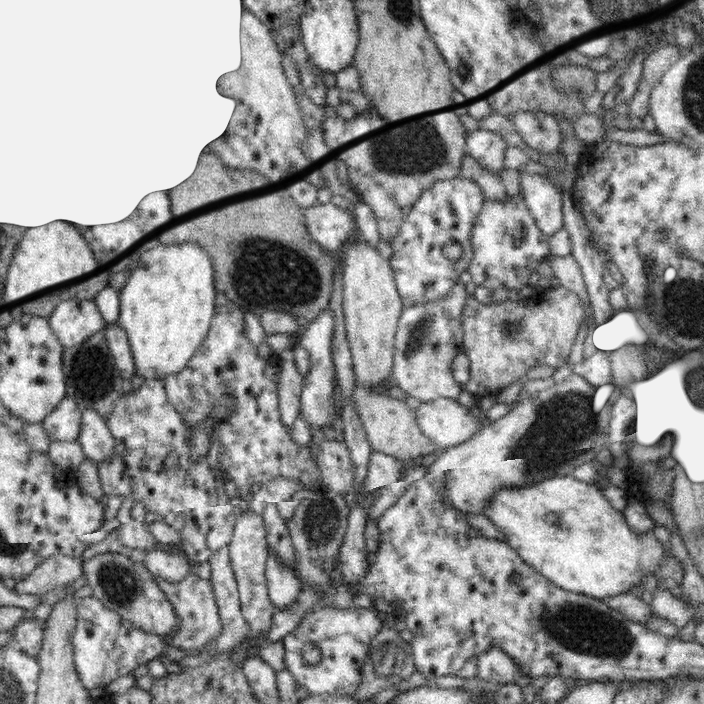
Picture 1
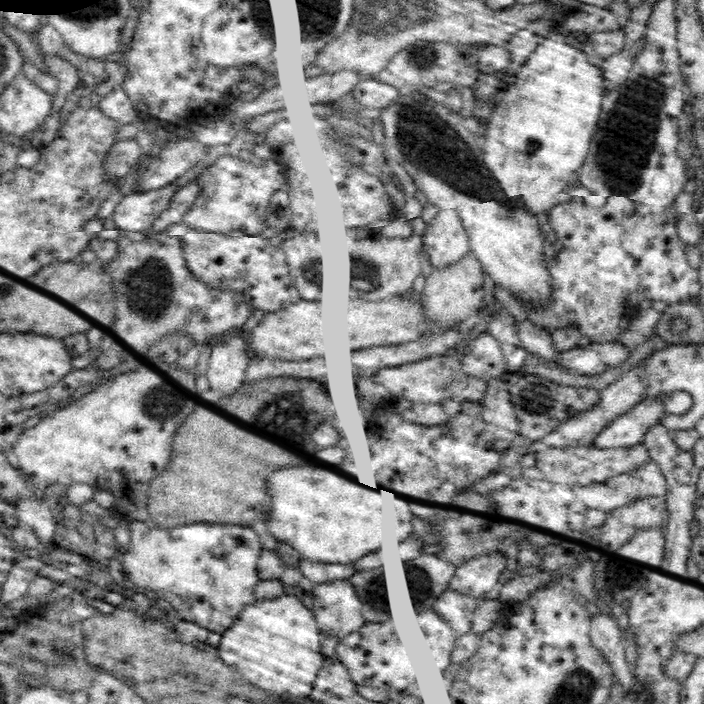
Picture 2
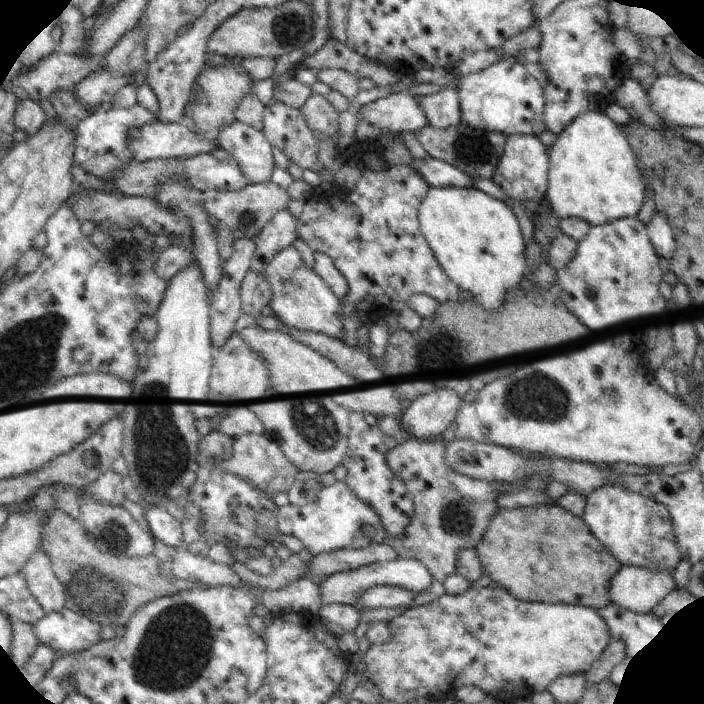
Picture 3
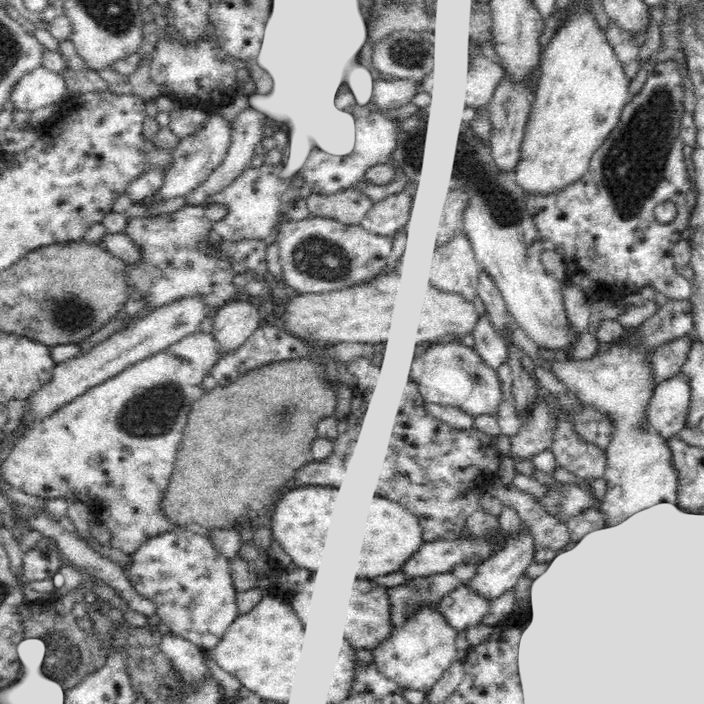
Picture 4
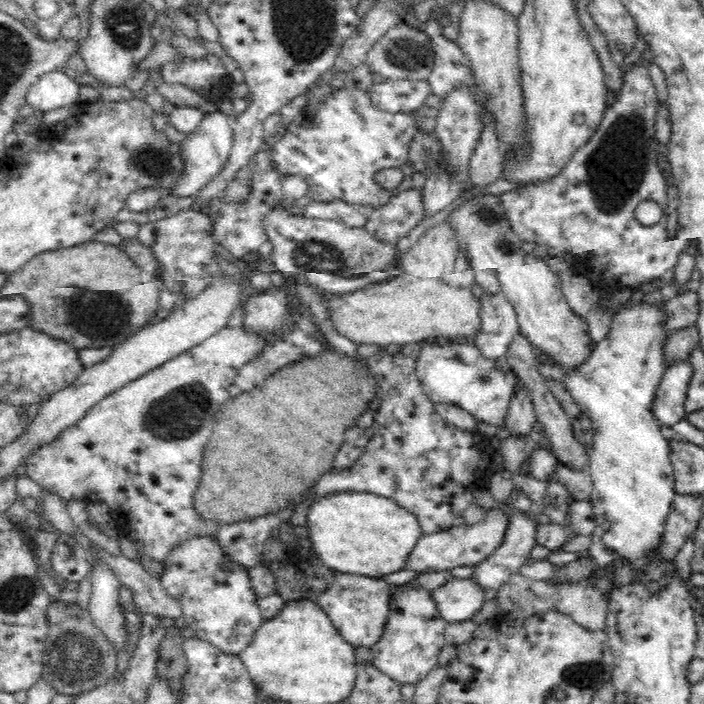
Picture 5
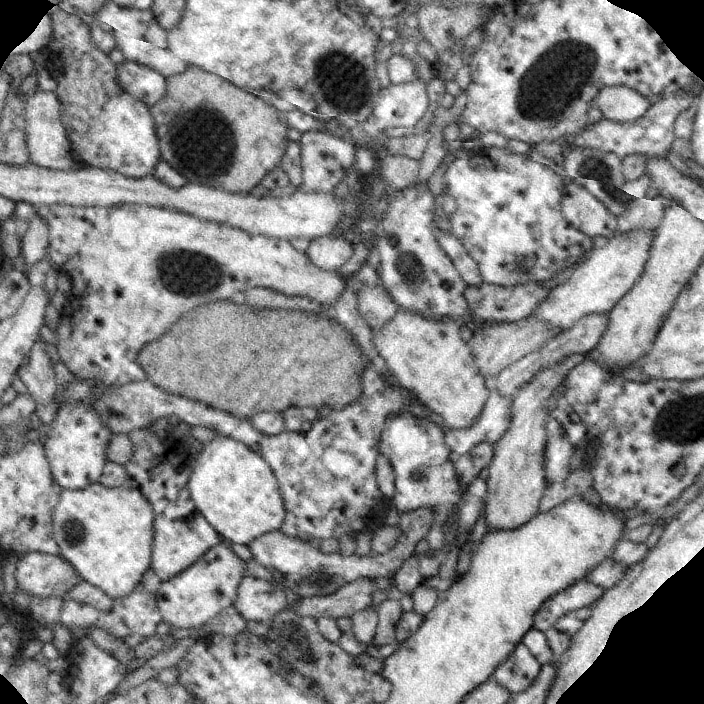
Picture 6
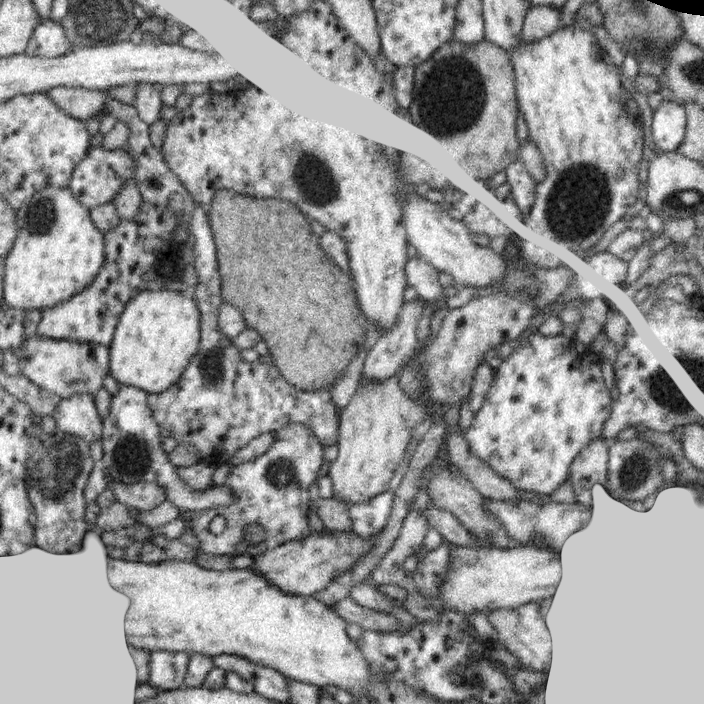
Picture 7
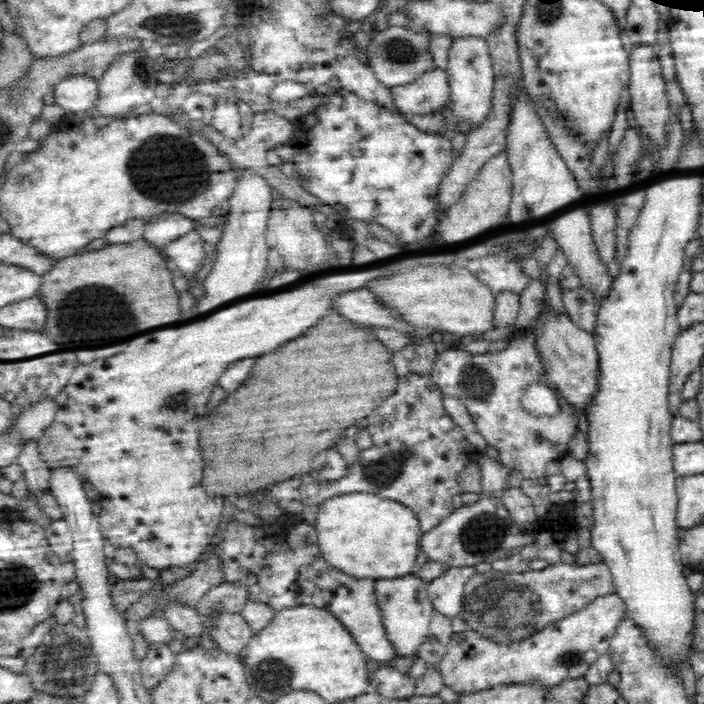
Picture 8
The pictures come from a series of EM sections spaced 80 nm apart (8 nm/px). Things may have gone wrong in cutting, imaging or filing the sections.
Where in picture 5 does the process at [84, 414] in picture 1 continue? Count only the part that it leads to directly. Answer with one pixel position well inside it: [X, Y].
[492, 573]

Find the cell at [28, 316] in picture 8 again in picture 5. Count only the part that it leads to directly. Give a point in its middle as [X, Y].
[9, 314]

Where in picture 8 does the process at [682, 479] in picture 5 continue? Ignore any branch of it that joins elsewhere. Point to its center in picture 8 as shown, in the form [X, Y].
[690, 458]

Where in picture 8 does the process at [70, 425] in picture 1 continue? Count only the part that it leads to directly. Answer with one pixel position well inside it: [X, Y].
[447, 593]

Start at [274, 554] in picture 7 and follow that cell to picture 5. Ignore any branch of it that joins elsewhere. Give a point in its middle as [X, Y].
[481, 227]

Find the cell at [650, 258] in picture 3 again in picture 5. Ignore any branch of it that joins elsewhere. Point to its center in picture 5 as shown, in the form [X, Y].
[220, 604]

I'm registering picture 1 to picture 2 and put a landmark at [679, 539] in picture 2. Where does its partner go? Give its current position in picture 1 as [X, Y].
[178, 657]

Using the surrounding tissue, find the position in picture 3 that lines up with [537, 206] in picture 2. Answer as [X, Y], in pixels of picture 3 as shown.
[131, 383]

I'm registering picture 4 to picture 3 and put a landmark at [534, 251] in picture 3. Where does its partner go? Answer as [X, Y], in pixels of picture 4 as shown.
[266, 554]

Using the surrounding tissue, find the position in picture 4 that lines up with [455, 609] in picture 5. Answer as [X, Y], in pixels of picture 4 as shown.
[465, 613]

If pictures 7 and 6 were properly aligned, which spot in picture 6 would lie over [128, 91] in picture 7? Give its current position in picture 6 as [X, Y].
[17, 389]

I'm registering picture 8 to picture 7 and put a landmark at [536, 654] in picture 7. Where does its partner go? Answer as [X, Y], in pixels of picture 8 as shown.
[603, 118]

